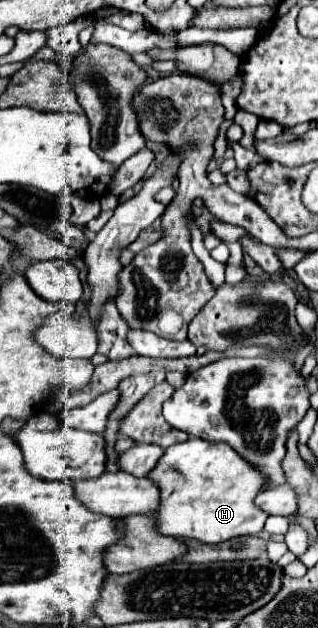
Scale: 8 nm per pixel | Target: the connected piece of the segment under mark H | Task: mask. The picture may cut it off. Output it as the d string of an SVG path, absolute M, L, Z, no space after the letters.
M191 437L185 443L171 445L147 477L163 493L159 509L151 515L165 537L223 543L231 537L257 535L265 525L267 513L257 509L253 499L267 487L267 479L225 443L213 445Z

